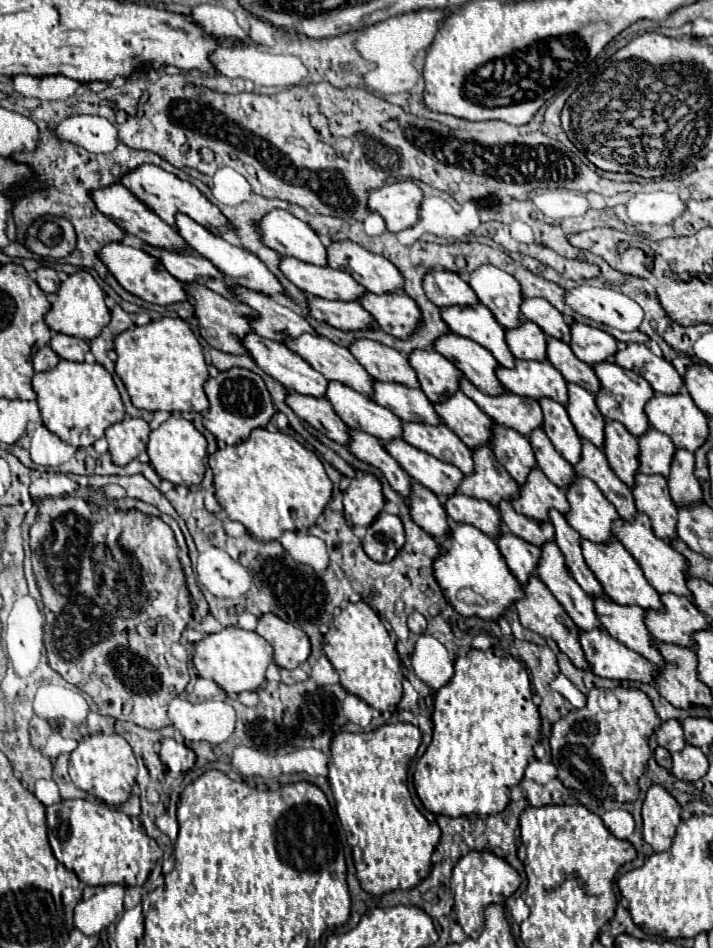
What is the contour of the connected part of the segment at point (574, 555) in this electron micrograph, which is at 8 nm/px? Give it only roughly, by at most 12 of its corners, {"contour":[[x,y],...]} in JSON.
{"contour":[[549,512],[555,542],[577,584],[593,596],[603,594],[601,582],[585,564],[581,536],[563,514]]}

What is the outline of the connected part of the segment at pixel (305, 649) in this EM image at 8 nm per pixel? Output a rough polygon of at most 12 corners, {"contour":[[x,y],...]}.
{"contour":[[275,614],[255,632],[275,664],[297,668],[311,652],[307,634]]}

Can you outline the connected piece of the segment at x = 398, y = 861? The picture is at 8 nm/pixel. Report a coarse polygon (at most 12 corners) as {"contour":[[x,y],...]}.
{"contour":[[413,724],[341,732],[329,784],[369,894],[409,890],[441,838],[413,804]]}

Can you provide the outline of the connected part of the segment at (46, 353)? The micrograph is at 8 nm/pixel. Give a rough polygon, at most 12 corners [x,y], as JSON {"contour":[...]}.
{"contour":[[43,346],[33,356],[35,372],[51,370],[61,358]]}

